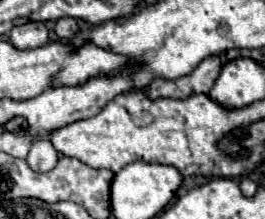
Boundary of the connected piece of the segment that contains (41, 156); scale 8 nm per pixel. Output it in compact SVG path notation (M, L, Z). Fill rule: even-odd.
M39 138L31 144L31 150L29 150L29 156L27 156L27 162L33 170L37 172L49 172L55 168L59 156L55 152L55 148L51 146L51 142L47 138Z

